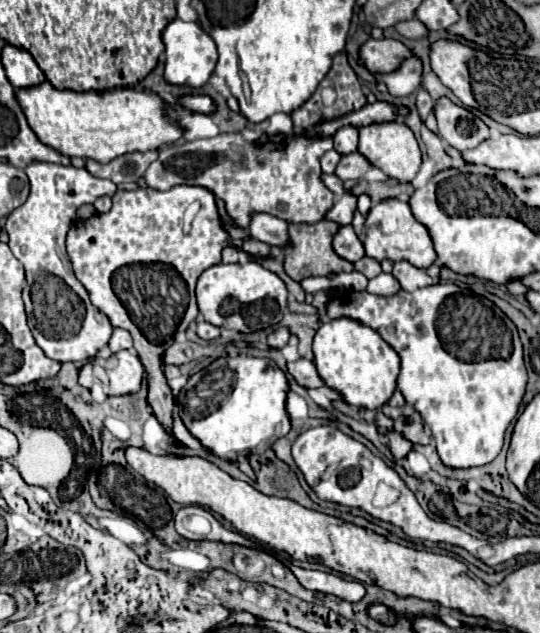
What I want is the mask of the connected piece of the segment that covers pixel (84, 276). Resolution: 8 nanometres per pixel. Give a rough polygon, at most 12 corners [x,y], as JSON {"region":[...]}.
{"region":[[200,186],[120,190],[66,250],[92,304],[132,334],[148,404],[228,234]]}

